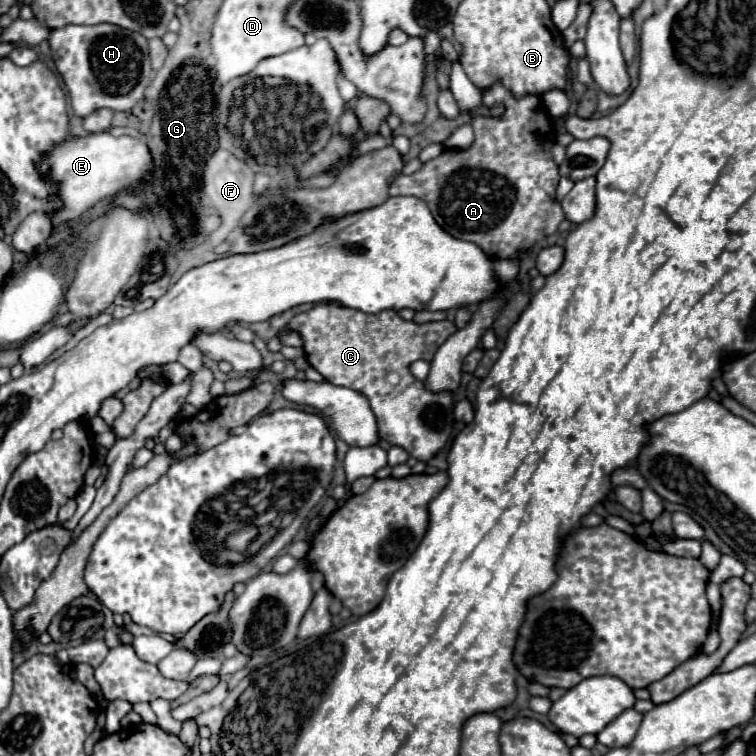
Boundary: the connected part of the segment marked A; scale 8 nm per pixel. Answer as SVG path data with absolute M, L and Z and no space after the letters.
M494 83L484 91L482 103L486 107L502 103L506 107L504 117L472 117L476 139L468 149L446 149L436 159L424 163L416 173L398 175L390 185L390 195L414 195L422 199L430 207L436 223L452 237L476 243L488 257L506 259L518 251L528 253L536 241L546 237L546 233L556 233L560 221L564 219L564 211L554 199L560 181L558 167L552 159L556 131L552 119L540 105L540 97L536 95L516 99L502 83Z

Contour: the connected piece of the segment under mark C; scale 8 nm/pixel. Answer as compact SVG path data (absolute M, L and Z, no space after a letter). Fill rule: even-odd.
M322 303L312 307L306 313L296 315L288 327L296 333L302 335L304 341L304 355L308 363L332 385L342 385L354 391L360 391L368 401L370 407L376 415L378 421L378 435L380 439L388 441L390 445L398 445L406 449L414 459L418 461L430 461L448 441L452 433L452 409L454 409L454 399L452 391L440 391L434 393L426 389L426 385L418 379L412 377L410 373L410 363L418 359L432 359L436 349L450 337L448 327L454 327L450 321L436 321L436 323L414 323L414 321L404 321L396 311L380 311L376 315L362 313L356 309L332 305L332 303ZM390 373L398 375L398 383L392 385L386 381Z

